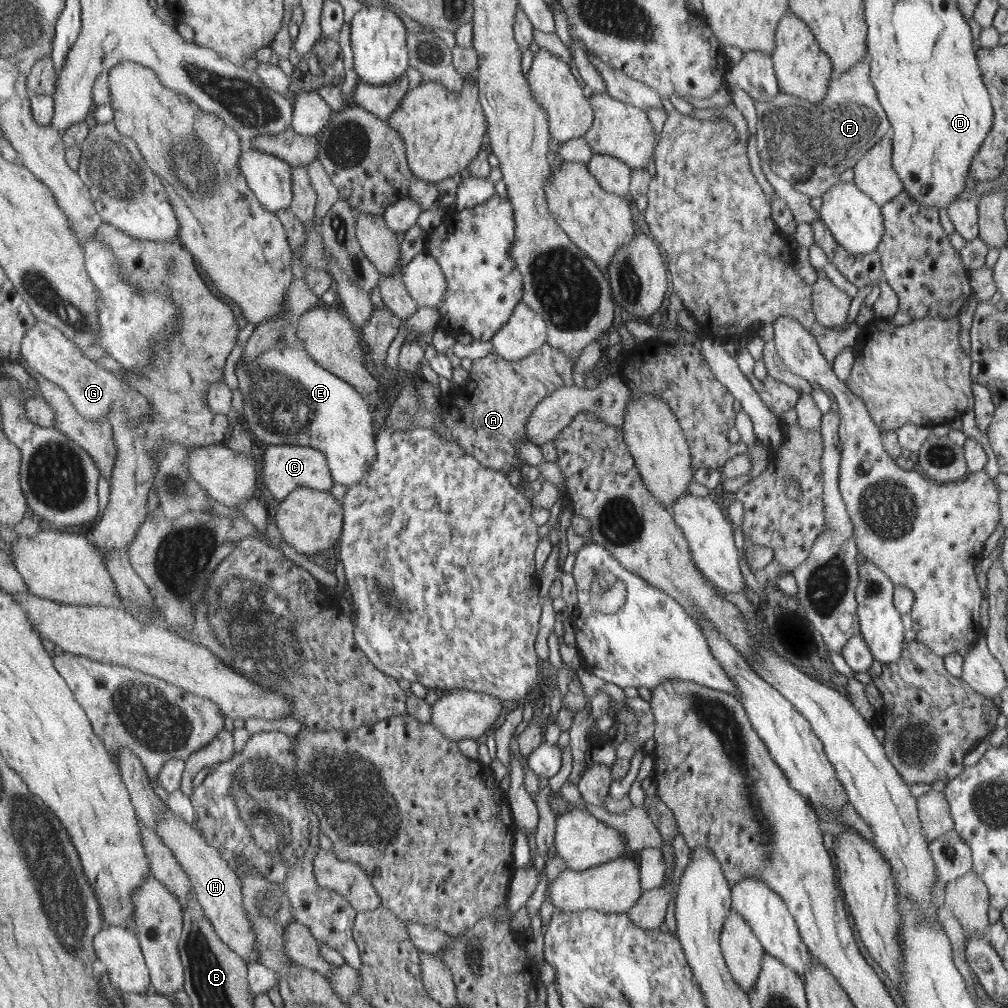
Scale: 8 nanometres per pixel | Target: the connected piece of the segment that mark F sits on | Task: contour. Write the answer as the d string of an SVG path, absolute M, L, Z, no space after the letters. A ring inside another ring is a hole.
M867 54L856 64L853 65L847 72L842 75L834 74L829 82L826 94L823 94L823 98L816 102L802 101L799 98L778 93L771 101L759 103L753 101L753 106L756 112L756 144L757 152L760 160L767 162L767 166L779 177L784 178L792 187L801 194L808 196L809 198L821 196L827 188L833 186L839 182L840 174L843 174L844 170L852 169L852 167L858 162L858 159L867 151L870 150L873 145L879 142L880 138L883 138L883 134L889 132L890 124L887 121L883 108L878 104L877 98L871 82L869 82L869 57Z

